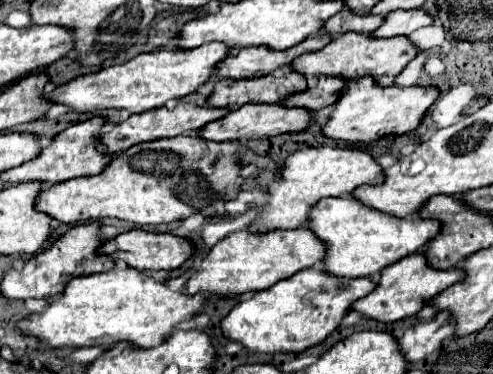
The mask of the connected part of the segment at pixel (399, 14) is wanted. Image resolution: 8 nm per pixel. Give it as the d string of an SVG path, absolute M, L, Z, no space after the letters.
M396 10L384 16L384 22L370 34L372 38L392 38L392 36L410 36L414 30L430 26L434 22L424 10Z

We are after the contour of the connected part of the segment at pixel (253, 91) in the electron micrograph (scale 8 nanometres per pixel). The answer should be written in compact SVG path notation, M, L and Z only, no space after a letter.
M298 72L252 80L218 80L208 104L214 108L238 108L244 104L280 104L290 94L302 92L306 78Z

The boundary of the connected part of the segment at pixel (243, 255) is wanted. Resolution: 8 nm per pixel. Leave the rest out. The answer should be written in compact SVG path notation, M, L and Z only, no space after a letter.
M306 228L296 230L276 230L268 234L252 234L248 230L238 230L224 240L220 240L202 264L190 274L184 292L186 294L216 294L222 298L240 296L246 292L260 292L272 284L290 278L298 270L310 268L324 258L322 242Z

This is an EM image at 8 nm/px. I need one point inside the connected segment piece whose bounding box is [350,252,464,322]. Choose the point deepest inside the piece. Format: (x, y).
(402, 289)

